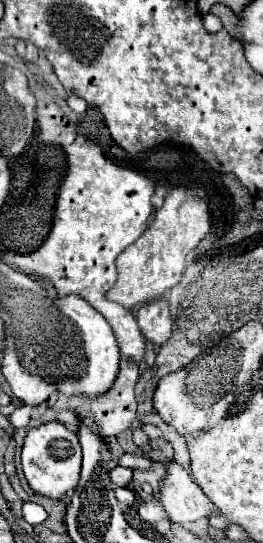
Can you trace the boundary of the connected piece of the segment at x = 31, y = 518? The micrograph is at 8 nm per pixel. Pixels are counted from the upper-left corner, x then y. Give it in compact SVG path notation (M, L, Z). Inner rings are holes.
M25 502L25 504L23 504L23 518L25 518L25 522L29 522L31 526L37 526L37 524L43 524L43 522L49 518L49 514L47 514L47 510L45 510L41 504Z

